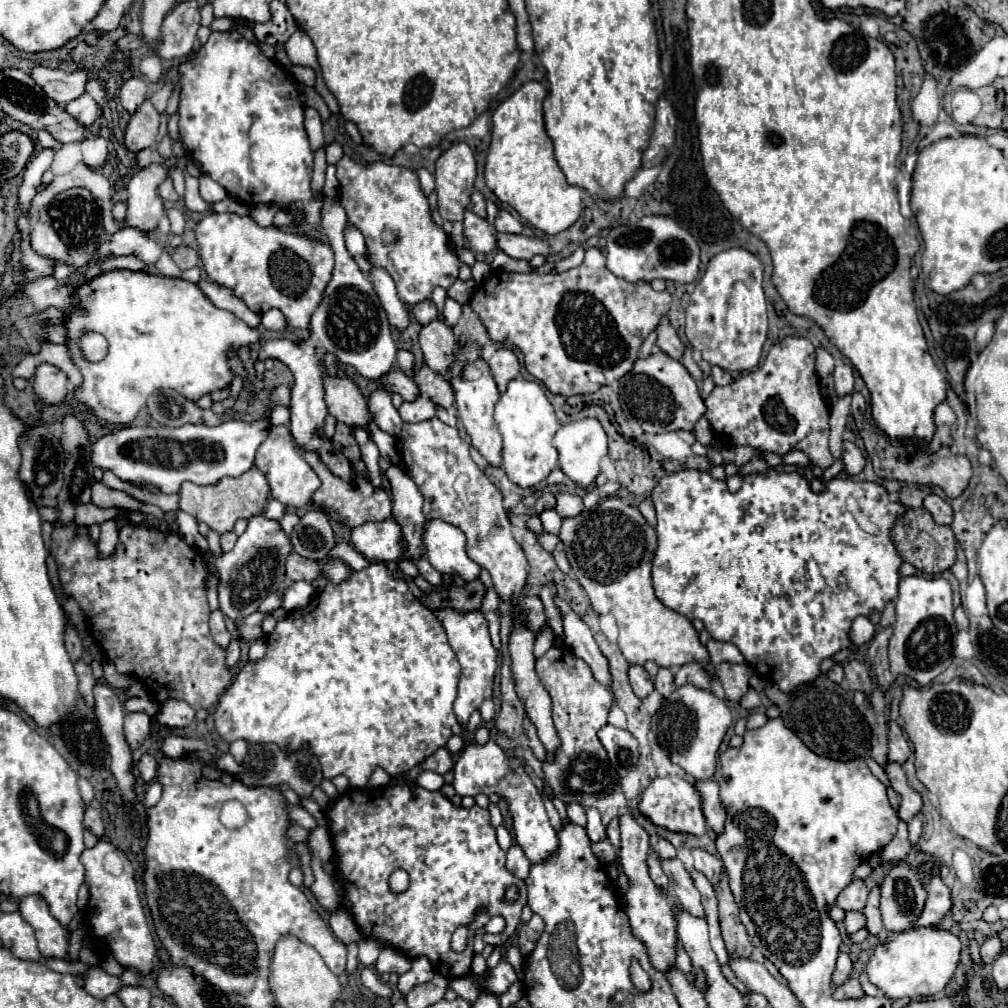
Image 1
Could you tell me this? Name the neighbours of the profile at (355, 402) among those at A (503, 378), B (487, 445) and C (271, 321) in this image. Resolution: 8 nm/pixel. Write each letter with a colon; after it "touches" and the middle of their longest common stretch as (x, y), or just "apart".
A: apart
B: apart
C: apart

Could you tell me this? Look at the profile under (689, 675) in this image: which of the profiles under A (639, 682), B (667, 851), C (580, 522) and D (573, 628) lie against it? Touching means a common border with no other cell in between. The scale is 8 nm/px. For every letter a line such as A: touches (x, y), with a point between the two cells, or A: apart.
A: apart
B: apart
C: touches (699, 663)
D: apart

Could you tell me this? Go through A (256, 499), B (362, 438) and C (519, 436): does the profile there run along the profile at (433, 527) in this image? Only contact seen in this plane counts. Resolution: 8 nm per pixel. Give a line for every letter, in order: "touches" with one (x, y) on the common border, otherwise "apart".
A: apart
B: apart
C: apart

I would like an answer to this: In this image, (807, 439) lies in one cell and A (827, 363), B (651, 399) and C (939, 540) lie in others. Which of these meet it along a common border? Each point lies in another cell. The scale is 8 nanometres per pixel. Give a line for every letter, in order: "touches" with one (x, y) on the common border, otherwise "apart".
A: touches (814, 363)
B: touches (705, 407)
C: apart

